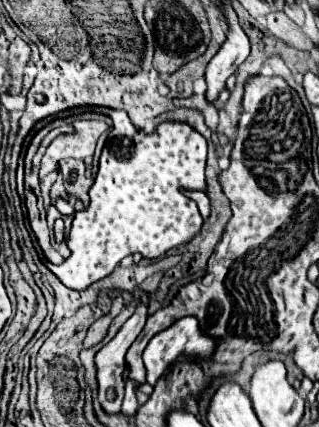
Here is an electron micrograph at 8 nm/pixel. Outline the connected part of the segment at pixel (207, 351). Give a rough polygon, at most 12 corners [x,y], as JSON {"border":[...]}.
{"border":[[196,318],[156,334],[144,350],[150,386],[178,356],[208,358],[214,338]]}

